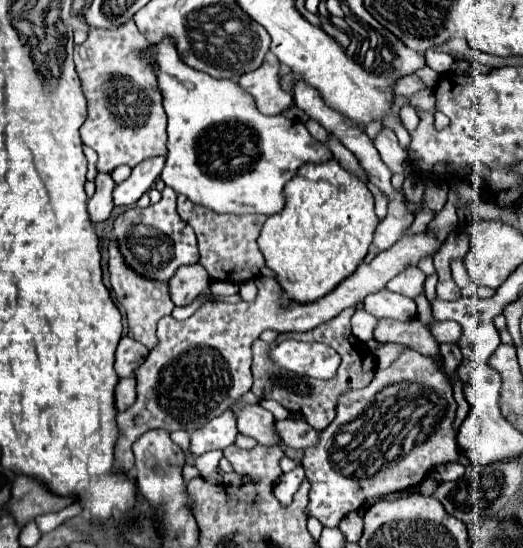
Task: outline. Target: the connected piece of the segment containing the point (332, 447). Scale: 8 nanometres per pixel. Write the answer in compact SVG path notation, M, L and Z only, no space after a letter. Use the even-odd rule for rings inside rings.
M404 350L400 360L396 360L390 368L376 370L366 388L342 394L336 406L334 422L322 430L316 446L306 448L306 456L302 460L306 478L310 482L308 514L318 518L324 526L334 528L346 514L360 510L368 498L418 486L434 468L446 462L458 462L460 448L456 442L456 430L452 426L456 408L458 404L454 400L452 384L444 372L440 372L438 362L432 358L424 360L424 356L416 356L414 350Z

